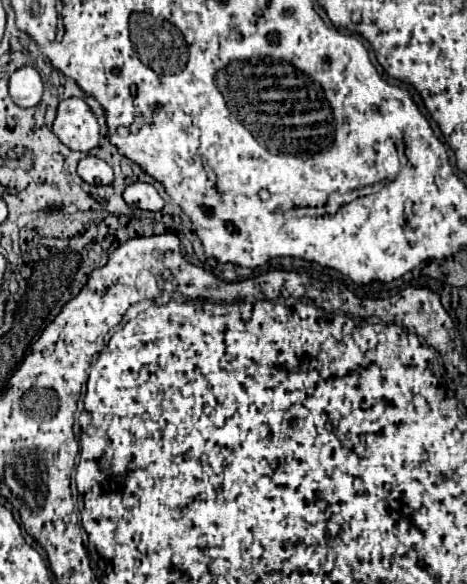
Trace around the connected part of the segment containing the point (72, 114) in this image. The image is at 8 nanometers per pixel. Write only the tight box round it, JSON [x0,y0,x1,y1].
[53,97,99,151]

